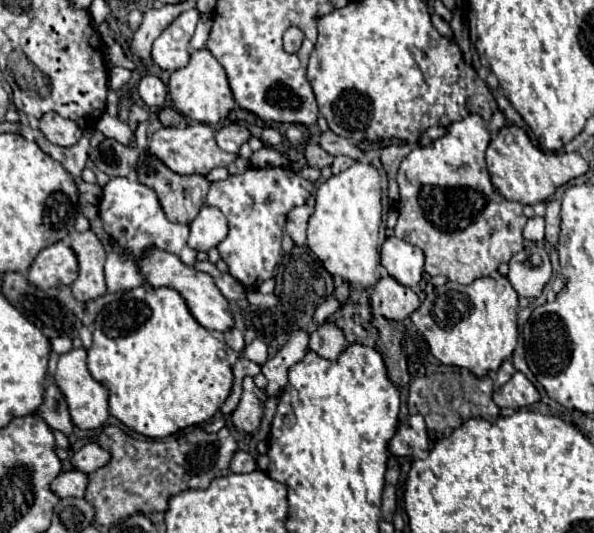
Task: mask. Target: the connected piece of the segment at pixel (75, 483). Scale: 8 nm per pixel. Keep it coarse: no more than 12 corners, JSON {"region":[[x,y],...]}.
{"region":[[62,471],[50,485],[58,497],[84,497],[88,475]]}

